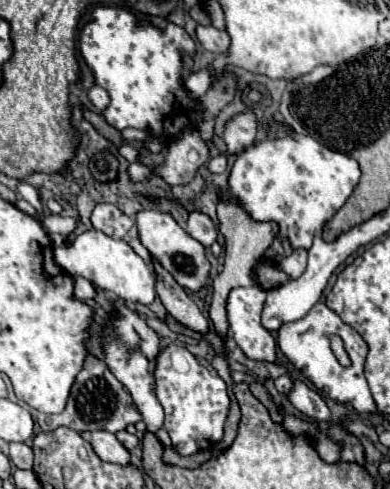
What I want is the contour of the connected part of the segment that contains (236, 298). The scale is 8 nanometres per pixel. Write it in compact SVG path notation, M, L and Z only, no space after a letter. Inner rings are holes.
M251 285L251 287L235 287L229 293L227 299L227 315L229 315L229 333L231 337L237 341L237 345L241 347L241 351L253 359L253 361L267 361L267 363L279 363L277 359L277 343L271 337L271 333L261 327L261 311L265 305L265 295L267 291L259 285Z

